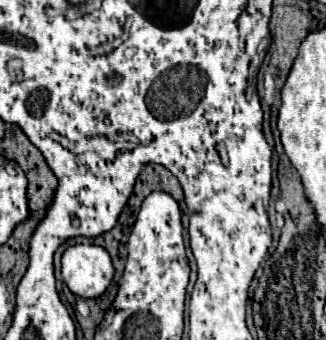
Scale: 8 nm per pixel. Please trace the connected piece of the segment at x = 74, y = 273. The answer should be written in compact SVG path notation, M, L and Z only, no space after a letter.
M74 244L66 248L62 254L62 278L76 296L102 296L114 278L108 250L96 244Z

